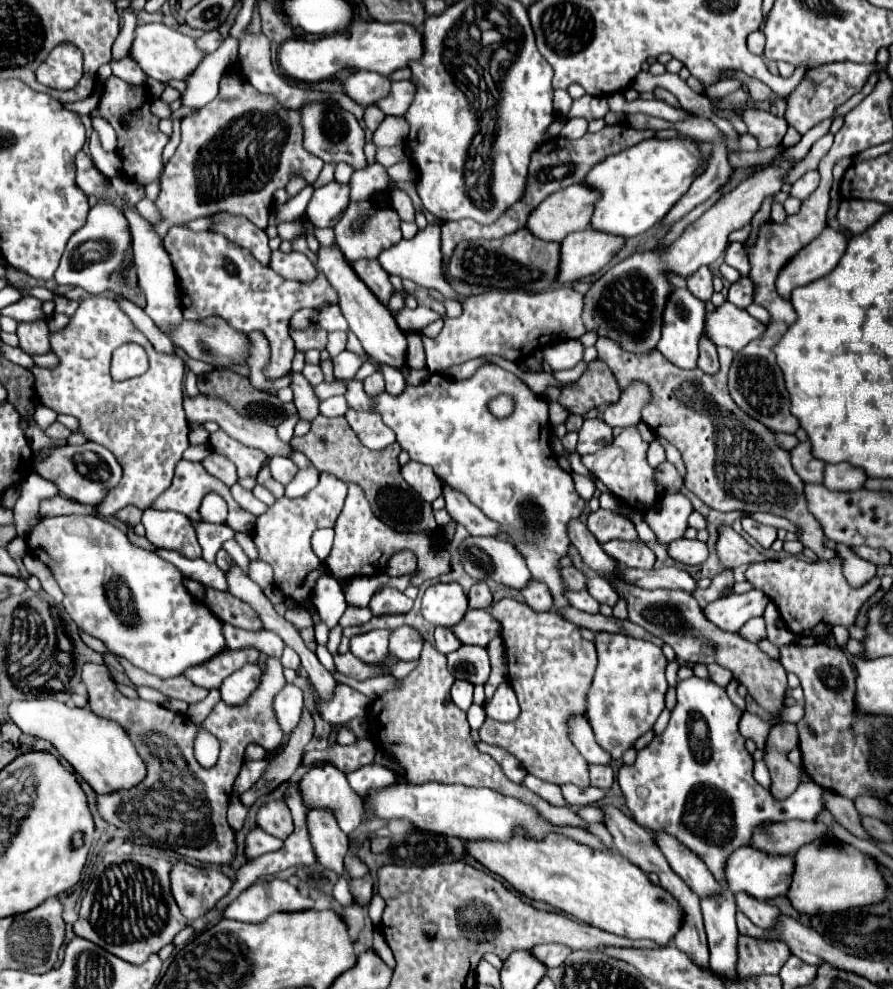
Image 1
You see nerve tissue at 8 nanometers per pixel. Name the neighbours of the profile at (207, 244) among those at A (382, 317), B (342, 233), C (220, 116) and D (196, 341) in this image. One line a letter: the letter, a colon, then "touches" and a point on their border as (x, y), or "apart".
A: touches (330, 283)
B: apart
C: touches (170, 228)
D: touches (220, 319)

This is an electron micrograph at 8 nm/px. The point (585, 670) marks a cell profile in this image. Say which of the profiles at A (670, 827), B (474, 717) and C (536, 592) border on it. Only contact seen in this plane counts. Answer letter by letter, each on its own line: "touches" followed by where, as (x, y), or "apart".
A: apart
B: touches (482, 722)
C: touches (531, 608)

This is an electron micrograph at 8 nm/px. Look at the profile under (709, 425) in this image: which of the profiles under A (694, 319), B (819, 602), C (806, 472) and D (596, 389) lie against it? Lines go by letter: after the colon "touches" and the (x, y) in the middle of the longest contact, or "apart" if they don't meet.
A: touches (673, 363)
B: touches (827, 560)
C: touches (793, 468)
D: touches (611, 372)

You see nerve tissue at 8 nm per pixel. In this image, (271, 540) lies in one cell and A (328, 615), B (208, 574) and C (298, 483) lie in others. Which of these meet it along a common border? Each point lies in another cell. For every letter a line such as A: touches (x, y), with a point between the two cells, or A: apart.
A: touches (315, 583)
B: apart
C: touches (305, 493)

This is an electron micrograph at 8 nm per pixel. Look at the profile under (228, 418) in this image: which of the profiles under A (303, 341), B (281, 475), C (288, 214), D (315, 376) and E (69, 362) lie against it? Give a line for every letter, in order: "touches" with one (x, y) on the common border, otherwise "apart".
A: apart
B: touches (279, 455)
C: apart
D: apart
E: touches (184, 410)

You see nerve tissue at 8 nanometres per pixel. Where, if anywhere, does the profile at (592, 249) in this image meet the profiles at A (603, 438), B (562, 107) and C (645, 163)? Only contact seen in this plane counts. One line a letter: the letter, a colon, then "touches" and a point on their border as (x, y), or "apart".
A: apart
B: apart
C: touches (608, 232)

